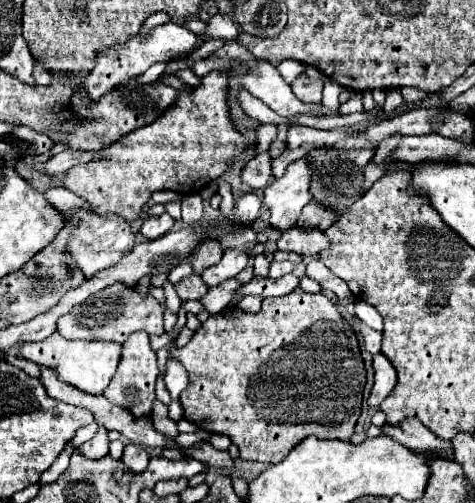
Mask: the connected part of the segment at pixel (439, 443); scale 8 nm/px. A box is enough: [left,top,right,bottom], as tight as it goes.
[382,419,454,459]

